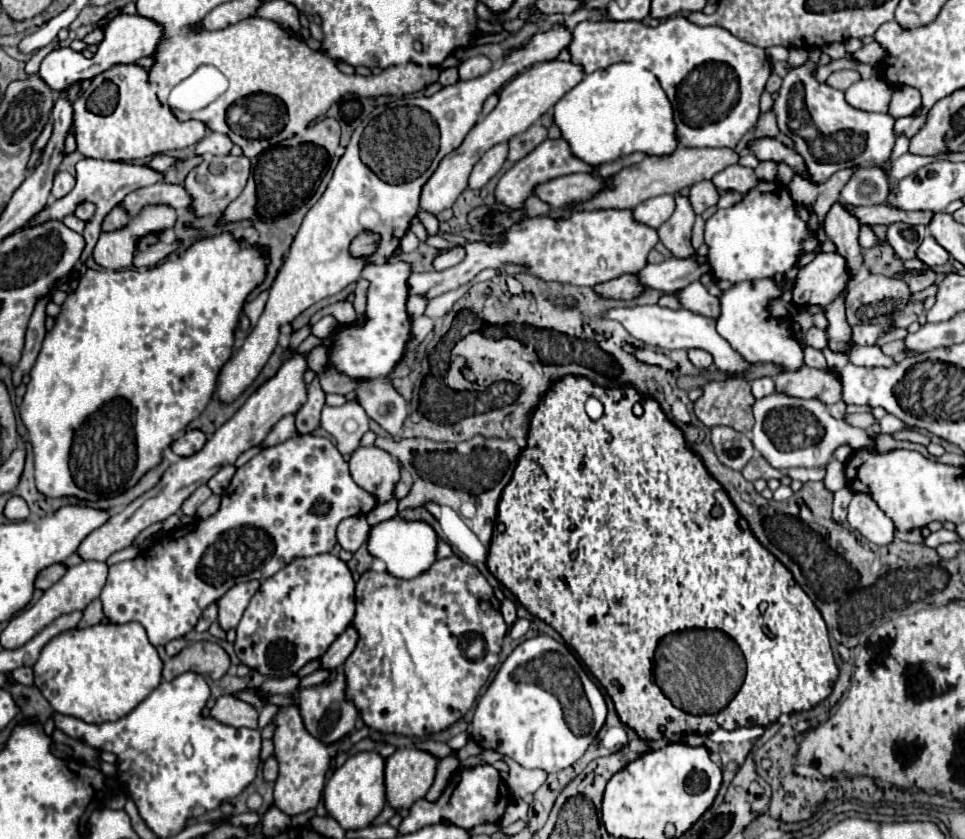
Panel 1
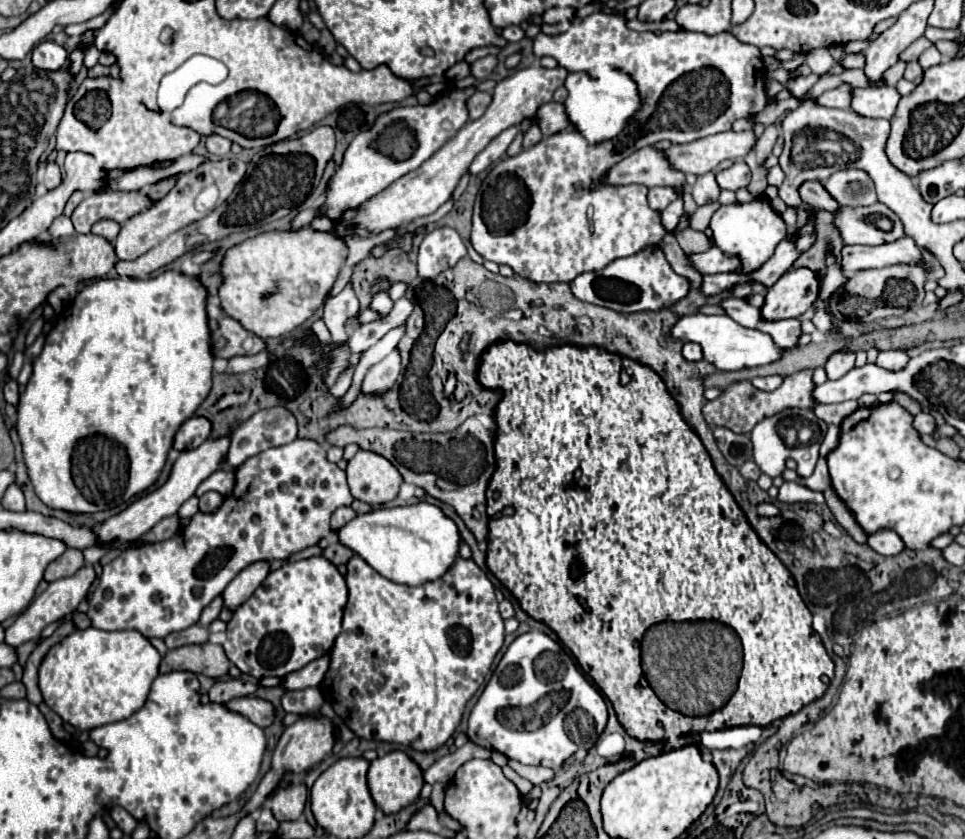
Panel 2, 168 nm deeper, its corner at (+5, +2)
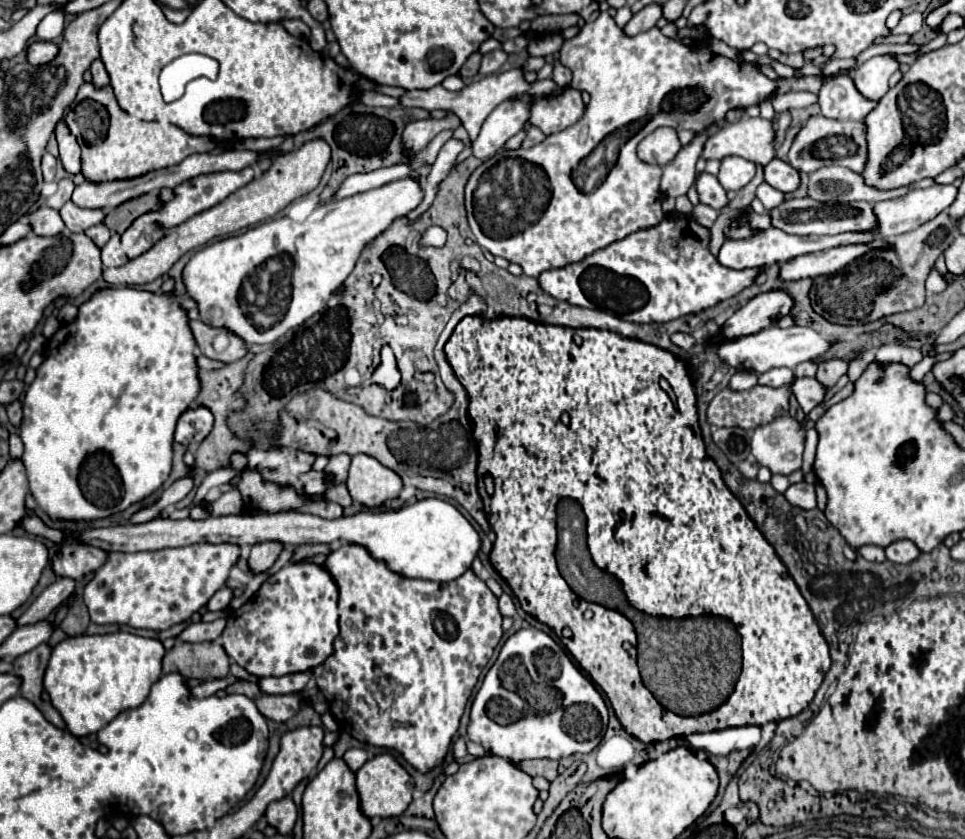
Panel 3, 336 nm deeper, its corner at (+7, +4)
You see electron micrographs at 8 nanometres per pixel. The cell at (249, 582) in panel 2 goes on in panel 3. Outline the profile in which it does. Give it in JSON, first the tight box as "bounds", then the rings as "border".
{"bounds":[249,542,285,572],"border":[[[267,542],[267,544],[255,544],[251,548],[251,556],[249,556],[249,566],[253,572],[265,572],[267,568],[273,566],[273,562],[279,558],[281,550],[285,546],[283,544],[275,544],[275,542]]]}

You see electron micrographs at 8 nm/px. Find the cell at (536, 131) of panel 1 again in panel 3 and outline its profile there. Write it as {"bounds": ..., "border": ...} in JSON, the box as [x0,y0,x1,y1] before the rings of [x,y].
{"bounds":[523,126,545,148],"border":[[[529,126],[529,128],[527,128],[527,138],[523,140],[523,148],[531,148],[531,146],[543,142],[543,140],[545,140],[545,134],[543,134],[539,128]]]}

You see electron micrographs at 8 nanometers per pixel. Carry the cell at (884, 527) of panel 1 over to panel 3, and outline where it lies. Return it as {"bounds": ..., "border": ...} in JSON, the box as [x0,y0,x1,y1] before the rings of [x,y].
{"bounds":[885,540,921,564],"border":[[[897,540],[889,548],[885,548],[885,552],[887,558],[895,564],[911,564],[921,554],[921,550],[911,540]]]}

